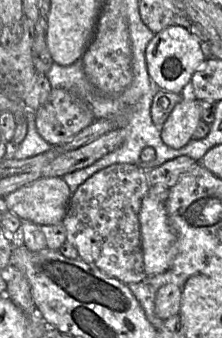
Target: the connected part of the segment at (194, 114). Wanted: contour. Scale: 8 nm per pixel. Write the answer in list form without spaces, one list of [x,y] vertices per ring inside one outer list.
[[[191,81],[181,94],[184,99],[172,110],[164,124],[160,127],[163,142],[174,149],[185,146],[193,139],[193,134],[201,120],[201,108],[192,92]]]

